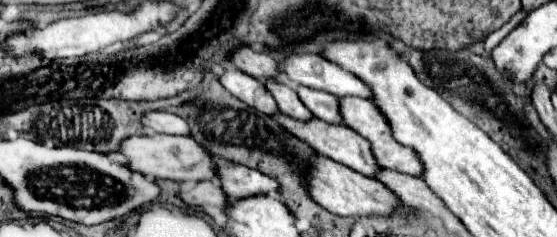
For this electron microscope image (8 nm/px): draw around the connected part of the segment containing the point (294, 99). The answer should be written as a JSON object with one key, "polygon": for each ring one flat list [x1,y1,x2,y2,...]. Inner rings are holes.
{"polygon":[[268,78,264,82,264,86,272,94,272,98,276,100,280,112,284,112,284,114,288,114,288,116,292,116,296,120,308,120,308,118,312,118,312,114,308,114,308,108,304,108,304,104,300,102,296,90,290,88,284,80]]}

